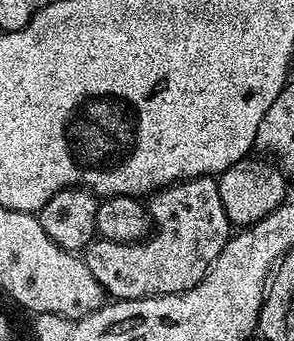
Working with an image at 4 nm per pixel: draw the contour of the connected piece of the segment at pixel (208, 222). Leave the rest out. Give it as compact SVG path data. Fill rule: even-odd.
M214 178L184 179L181 183L152 194L149 202L151 202L149 214L153 230L146 239L138 243L118 243L96 238L95 242L82 252L81 257L86 261L89 273L97 277L104 292L112 300L148 299L193 289L193 285L197 285L207 276L208 269L213 265L213 261L217 261L221 249L225 249L228 238L232 234L233 225L228 222L225 211L221 209L219 185Z

